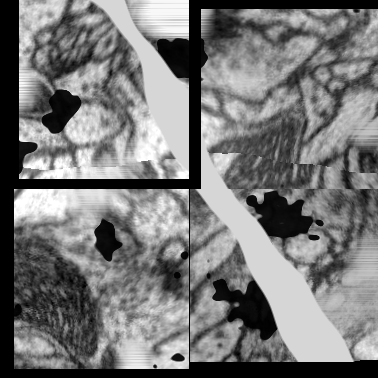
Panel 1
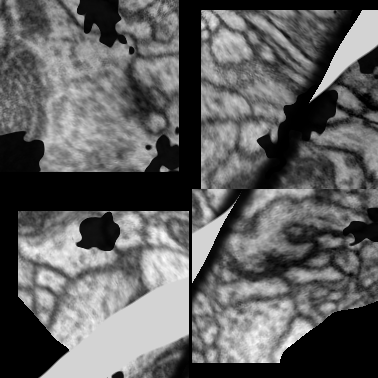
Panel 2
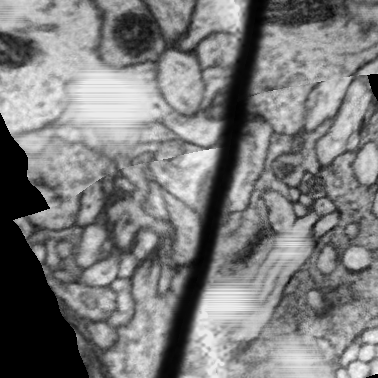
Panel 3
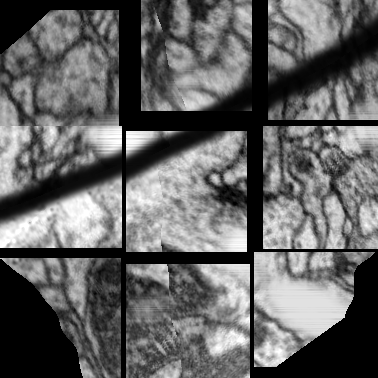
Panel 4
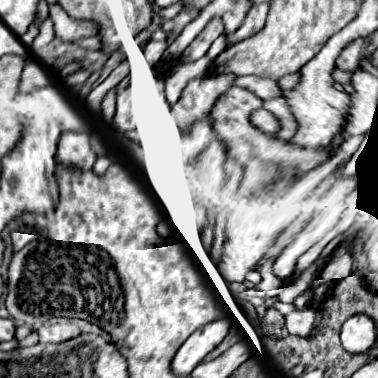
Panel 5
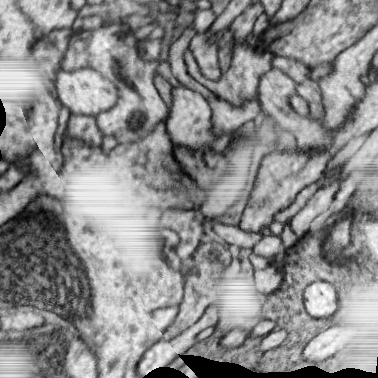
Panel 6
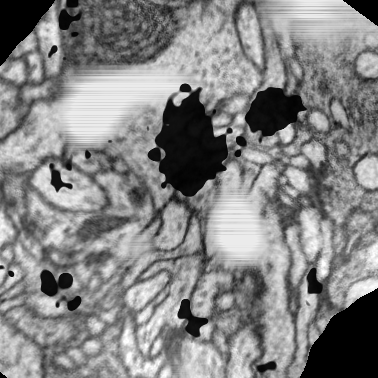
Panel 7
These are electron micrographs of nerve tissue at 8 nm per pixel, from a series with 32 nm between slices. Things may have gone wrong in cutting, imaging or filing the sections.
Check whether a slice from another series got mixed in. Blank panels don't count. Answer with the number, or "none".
none

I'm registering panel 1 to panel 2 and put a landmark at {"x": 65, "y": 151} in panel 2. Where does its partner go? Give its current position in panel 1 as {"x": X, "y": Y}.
{"x": 86, "y": 245}

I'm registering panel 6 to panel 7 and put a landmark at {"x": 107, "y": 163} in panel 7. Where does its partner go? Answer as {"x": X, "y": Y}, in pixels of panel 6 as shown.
{"x": 101, "y": 136}

